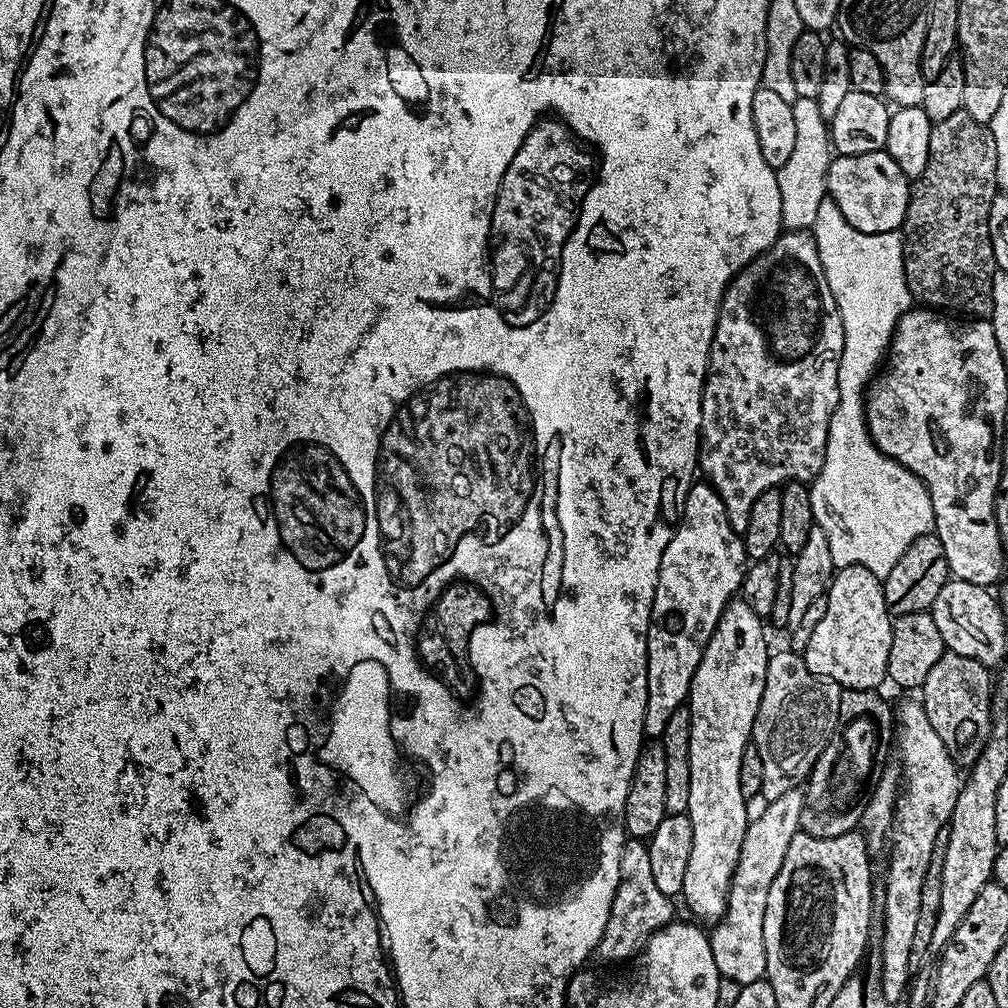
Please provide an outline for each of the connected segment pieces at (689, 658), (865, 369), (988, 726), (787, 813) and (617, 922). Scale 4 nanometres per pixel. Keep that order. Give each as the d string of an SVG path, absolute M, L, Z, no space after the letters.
M693 483L688 491L688 497L684 499L680 522L676 525L670 542L662 554L658 582L654 590L646 642L648 661L646 662L645 737L663 737L666 722L670 722L670 714L674 714L674 710L681 708L687 701L690 682L694 678L694 670L698 670L698 662L702 662L706 642L710 642L728 603L743 589L744 574L748 571L749 563L744 549L744 537L734 530L734 526L730 526L730 518L726 518L726 506L722 506L722 498L718 498L711 484Z
M825 198L822 206L818 206L818 218L814 218L810 231L816 239L818 258L822 258L826 282L836 299L844 330L844 349L838 370L840 404L830 418L822 470L810 484L813 518L815 527L820 528L822 534L826 534L826 542L830 542L830 558L834 558L837 569L861 564L866 566L866 570L883 578L894 570L894 562L906 554L910 542L929 535L936 526L928 487L897 460L880 453L868 434L864 415L866 389L885 359L897 322L914 304L904 273L904 237L899 231L866 234L862 230L854 230L854 226L842 218L842 210L838 210L830 198Z
M945 650L930 674L926 674L922 695L926 718L930 718L930 726L942 738L950 758L961 770L972 768L992 737L993 673L982 662L974 662L974 658Z
M804 788L788 790L782 798L770 800L763 815L755 822L748 822L746 838L742 838L742 854L738 854L736 873L732 875L732 889L728 891L728 905L724 915L715 921L711 929L712 953L714 966L718 966L721 977L733 979L742 985L755 980L763 980L766 976L766 942L762 938L762 918L766 918L766 898L770 895L770 886L774 878L778 878L778 870L782 870L782 862L786 862L786 850L790 847L790 838L801 831L800 819L804 809Z
M635 838L625 839L618 890L612 899L610 918L606 918L606 930L598 942L595 955L604 960L631 961L655 932L673 923L672 904L673 897L662 894L662 890L658 890L658 885L654 883L647 843Z

